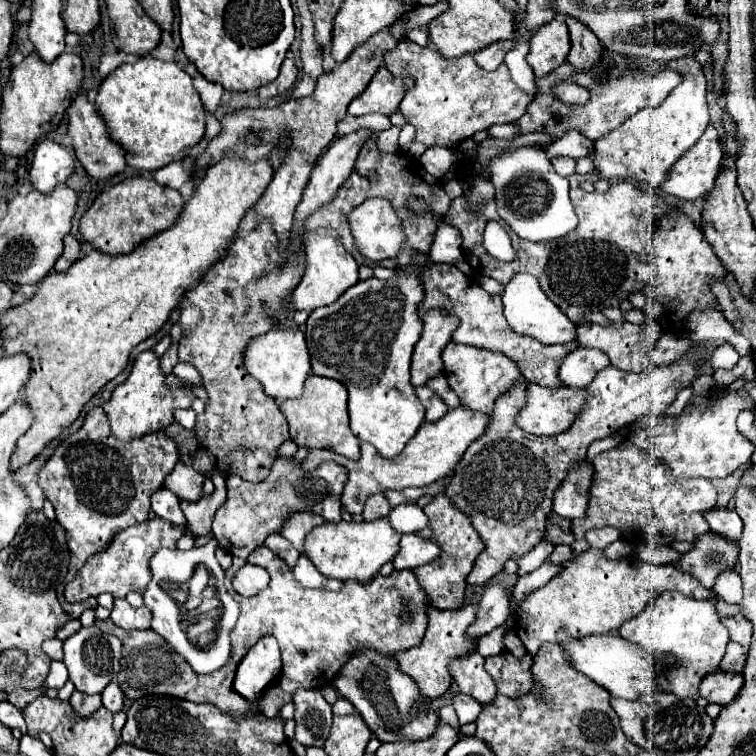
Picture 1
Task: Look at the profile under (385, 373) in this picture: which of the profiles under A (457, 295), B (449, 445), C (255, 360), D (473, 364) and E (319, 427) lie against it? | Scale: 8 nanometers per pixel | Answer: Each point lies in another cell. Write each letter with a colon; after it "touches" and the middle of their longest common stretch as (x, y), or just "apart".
A: touches (422, 296)
B: touches (399, 453)
C: touches (307, 350)
D: apart
E: touches (346, 401)

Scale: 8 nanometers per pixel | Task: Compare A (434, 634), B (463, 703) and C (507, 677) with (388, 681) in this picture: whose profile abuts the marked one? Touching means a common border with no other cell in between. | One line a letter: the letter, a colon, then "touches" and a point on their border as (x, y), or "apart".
A: touches (411, 678)
B: apart
C: apart

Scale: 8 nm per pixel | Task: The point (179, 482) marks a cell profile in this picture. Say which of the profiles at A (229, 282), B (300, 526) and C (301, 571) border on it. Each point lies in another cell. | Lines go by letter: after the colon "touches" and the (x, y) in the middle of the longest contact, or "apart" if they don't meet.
A: touches (192, 466)
B: apart
C: apart

